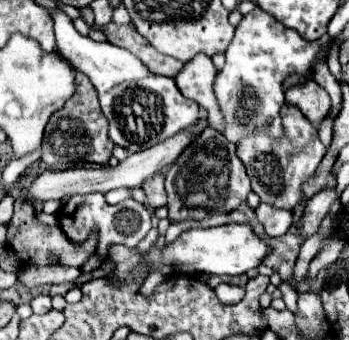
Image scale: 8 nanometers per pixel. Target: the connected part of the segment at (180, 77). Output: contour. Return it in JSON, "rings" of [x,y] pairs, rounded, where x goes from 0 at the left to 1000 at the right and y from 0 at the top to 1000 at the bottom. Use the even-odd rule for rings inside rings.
{"rings":[[[562,162],[550,179],[539,179],[521,209],[499,226],[504,256],[516,274],[567,309],[590,315],[596,326],[596,362],[625,391],[642,391],[642,350],[630,338],[625,303],[613,297],[613,191],[596,162]]]}

